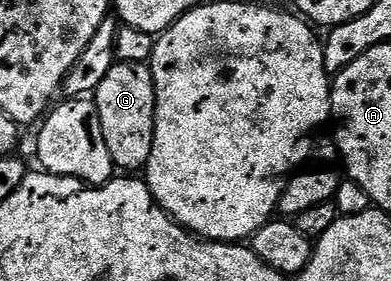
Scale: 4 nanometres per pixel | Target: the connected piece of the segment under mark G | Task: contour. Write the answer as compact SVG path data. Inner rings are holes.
M116 62L109 74L105 74L101 86L97 86L93 99L101 118L105 146L109 146L116 169L146 169L155 133L155 83L150 67L147 64Z

